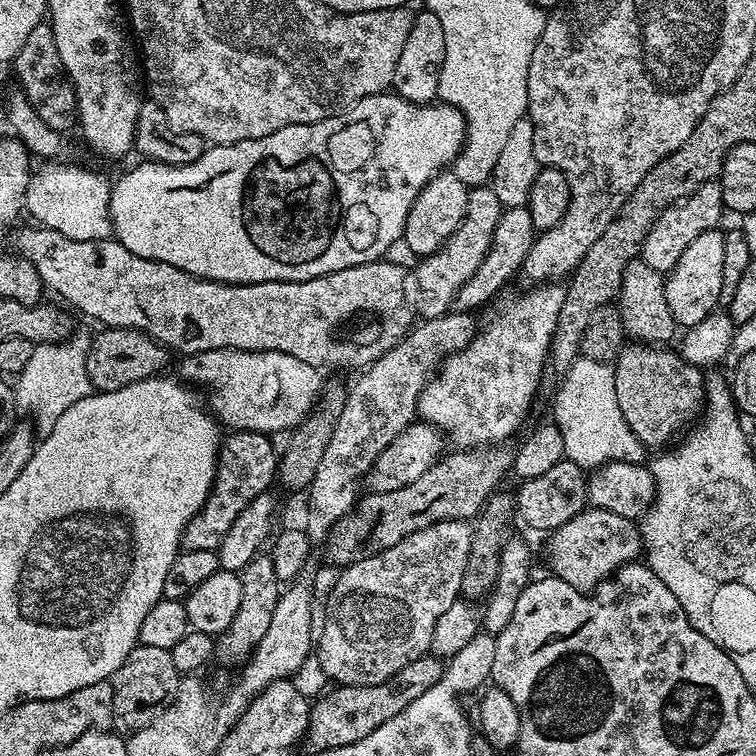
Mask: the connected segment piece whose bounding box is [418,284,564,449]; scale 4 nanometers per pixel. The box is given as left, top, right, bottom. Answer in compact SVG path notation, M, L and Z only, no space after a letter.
M548 284L545 286L535 287L526 296L520 297L514 301L513 304L508 304L504 308L504 313L501 316L496 316L488 325L481 327L472 341L463 348L461 352L455 352L453 356L448 357L447 360L440 366L435 378L430 380L427 387L424 388L420 395L420 407L418 409L418 416L421 421L429 424L435 424L441 431L447 433L457 449L462 448L478 448L481 444L498 444L507 441L507 436L512 435L520 428L520 423L524 420L524 415L528 412L528 407L532 404L532 398L535 396L536 386L540 382L540 374L543 368L546 368L546 359L548 356L548 348L552 345L552 335L558 326L558 314L562 310L562 302L564 301L564 288L556 284Z

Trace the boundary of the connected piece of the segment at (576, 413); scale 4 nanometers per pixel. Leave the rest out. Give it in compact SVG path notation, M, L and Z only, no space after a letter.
M577 357L563 375L556 394L552 418L562 433L565 459L574 461L585 470L595 470L614 461L641 464L645 461L645 454L648 454L647 447L622 417L614 385L615 372L611 364Z

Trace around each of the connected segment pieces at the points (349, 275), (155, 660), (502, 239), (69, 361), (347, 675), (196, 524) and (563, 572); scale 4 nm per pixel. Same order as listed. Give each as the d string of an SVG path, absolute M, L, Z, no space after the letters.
M43 226L24 229L16 244L19 255L34 262L34 270L42 278L45 289L53 292L77 313L97 320L106 328L133 328L145 332L163 347L184 356L202 350L246 350L247 352L281 352L290 354L310 366L356 368L363 370L374 363L408 335L414 327L414 304L404 289L404 268L391 264L388 258L371 260L346 270L331 272L313 280L271 280L261 284L220 284L192 276L166 262L138 258L130 254L115 238L107 240L75 240Z
M137 643L130 650L126 662L122 662L122 666L118 666L118 670L110 677L114 690L111 727L117 733L131 734L142 730L142 726L150 726L150 722L154 722L162 710L172 705L181 675L174 666L169 649Z
M527 206L522 208L504 208L498 218L498 227L494 229L494 238L490 242L490 250L486 258L482 258L482 266L474 270L470 282L466 282L458 290L454 301L457 312L475 313L476 308L488 304L518 273L526 262L526 254L530 254L530 246L536 241L538 233L534 221L530 219L530 210Z
M76 334L61 344L38 344L26 370L15 377L17 409L32 415L30 420L37 433L47 434L59 416L74 406L74 402L93 395L94 389L86 370L89 343L87 335L84 337Z
M447 520L426 530L418 530L398 546L374 554L374 558L362 558L362 562L347 565L337 575L328 604L324 608L324 629L318 632L318 655L327 679L337 685L374 686L386 682L402 666L410 666L432 647L434 625L448 607L461 599L462 570L466 570L466 558L470 554L472 526L467 520Z
M232 430L223 437L220 454L216 458L216 477L212 483L212 493L206 498L199 514L186 526L180 539L183 550L210 550L219 548L226 530L234 526L234 518L246 510L254 498L269 491L272 480L278 476L278 448L271 444L263 432L242 432Z
M585 507L570 522L558 526L556 531L547 537L548 540L548 564L551 575L556 576L562 582L570 582L574 590L590 594L604 580L609 580L619 568L627 564L639 561L642 556L642 541L640 530L635 520L627 520L618 514L610 514L610 510Z

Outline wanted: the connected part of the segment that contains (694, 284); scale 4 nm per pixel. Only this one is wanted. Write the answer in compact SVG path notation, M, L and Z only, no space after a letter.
M713 230L706 234L698 234L690 246L682 253L682 258L667 273L664 285L666 286L666 302L670 306L670 314L674 314L677 325L687 330L698 326L702 318L706 318L717 311L722 294L722 262L724 260L722 242L724 232Z

